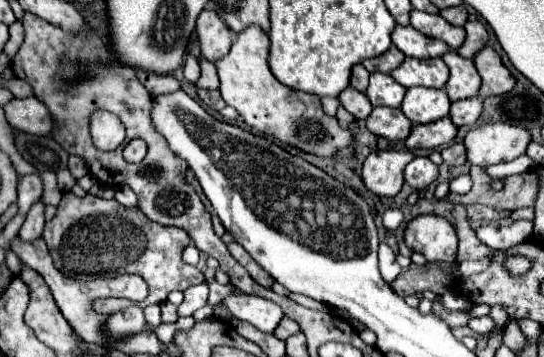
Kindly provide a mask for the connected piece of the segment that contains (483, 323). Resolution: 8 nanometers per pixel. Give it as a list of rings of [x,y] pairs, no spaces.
[[[490,316],[472,318],[472,320],[468,322],[468,326],[470,326],[470,330],[472,330],[474,334],[486,334],[486,332],[490,332],[490,330],[494,328],[494,320],[492,320]]]

